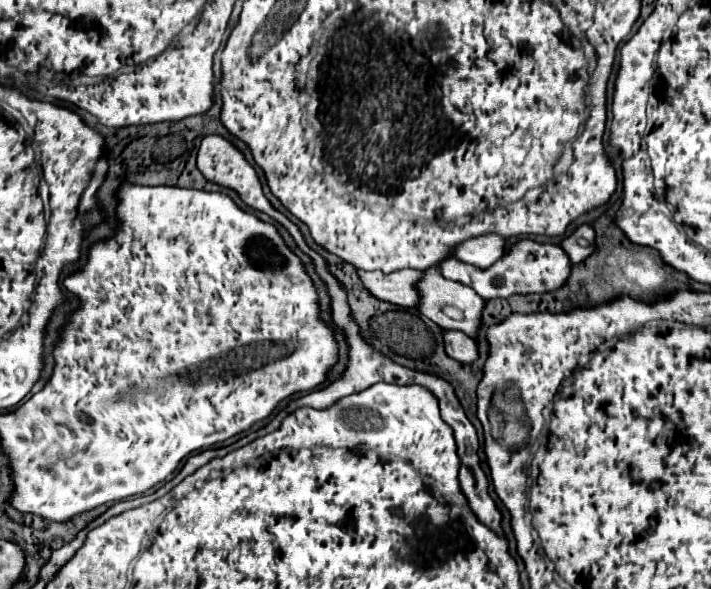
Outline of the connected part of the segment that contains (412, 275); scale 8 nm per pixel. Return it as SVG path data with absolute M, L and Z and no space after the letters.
M358 270L358 278L362 282L362 286L378 300L402 306L402 308L412 308L418 304L418 290L414 288L414 284L418 282L418 278L422 276L422 272L418 270L396 270L390 274L384 274L380 270L374 272L366 272L366 270Z

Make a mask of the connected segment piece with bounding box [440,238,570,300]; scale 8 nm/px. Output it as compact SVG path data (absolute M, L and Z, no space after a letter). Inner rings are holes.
M518 240L504 256L500 256L490 268L480 270L472 264L460 262L456 258L448 258L442 264L442 276L464 286L470 286L484 300L490 298L508 298L512 294L540 294L560 288L570 274L570 260L556 244L540 244L534 240Z

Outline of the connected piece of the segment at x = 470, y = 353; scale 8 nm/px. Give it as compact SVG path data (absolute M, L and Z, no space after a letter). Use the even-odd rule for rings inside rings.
M446 330L444 332L444 348L446 348L450 358L464 362L464 364L472 364L478 358L476 342L458 330Z

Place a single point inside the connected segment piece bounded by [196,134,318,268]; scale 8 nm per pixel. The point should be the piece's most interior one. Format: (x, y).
(220, 162)

